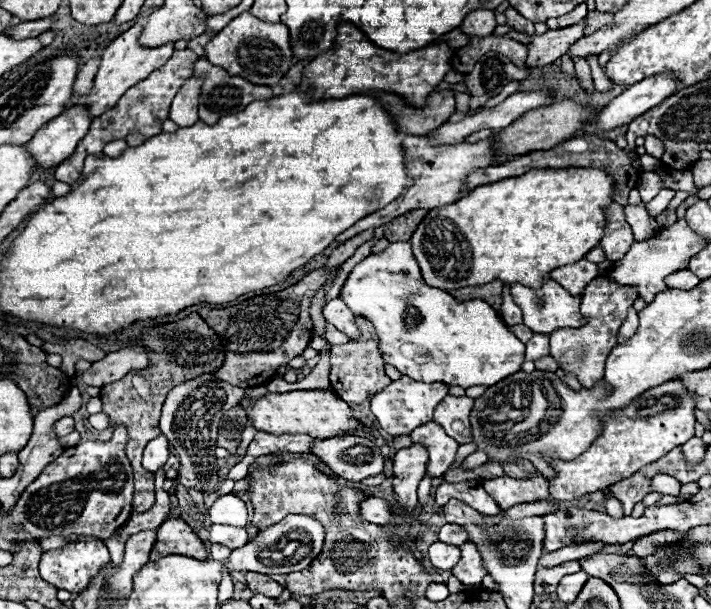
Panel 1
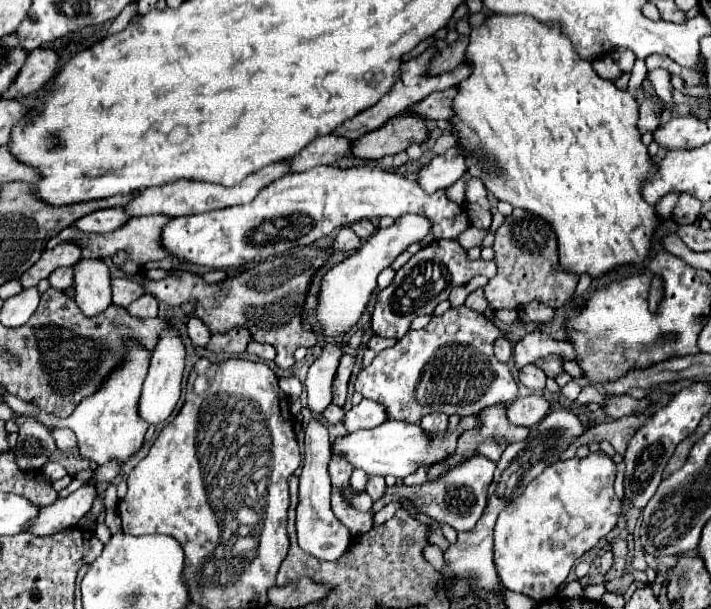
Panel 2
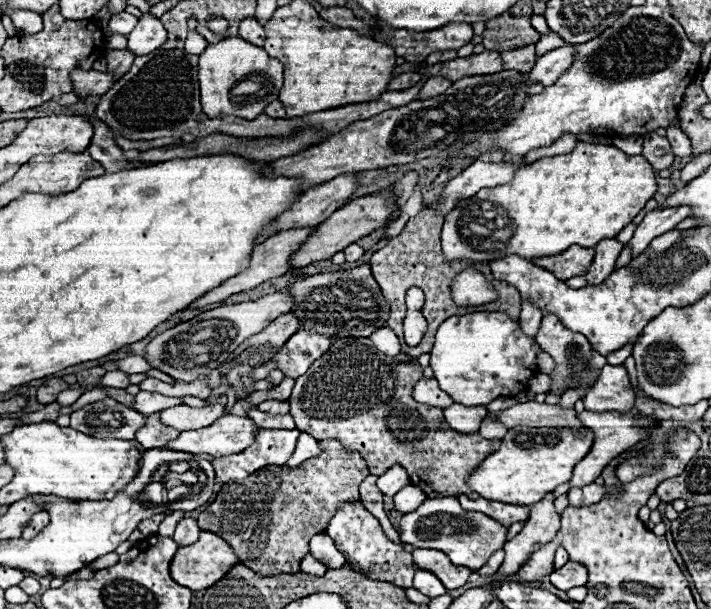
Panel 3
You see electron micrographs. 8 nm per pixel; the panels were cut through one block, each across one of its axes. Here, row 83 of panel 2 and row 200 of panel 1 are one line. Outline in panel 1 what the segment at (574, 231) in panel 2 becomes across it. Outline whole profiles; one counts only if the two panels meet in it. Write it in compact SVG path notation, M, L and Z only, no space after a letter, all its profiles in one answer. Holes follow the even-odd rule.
M594 168L530 170L516 178L478 186L468 198L450 206L432 208L410 238L426 284L442 290L458 290L500 280L540 288L550 270L578 262L578 258L584 258L600 242L606 224L602 208L612 202L612 184L606 172Z

